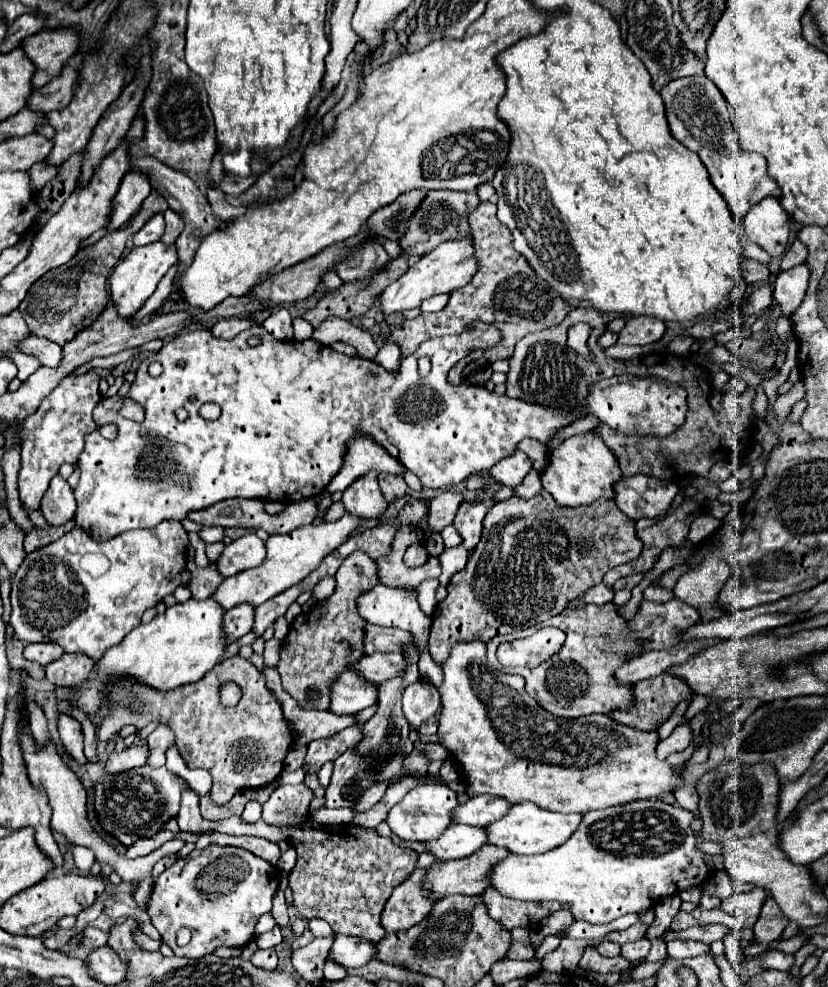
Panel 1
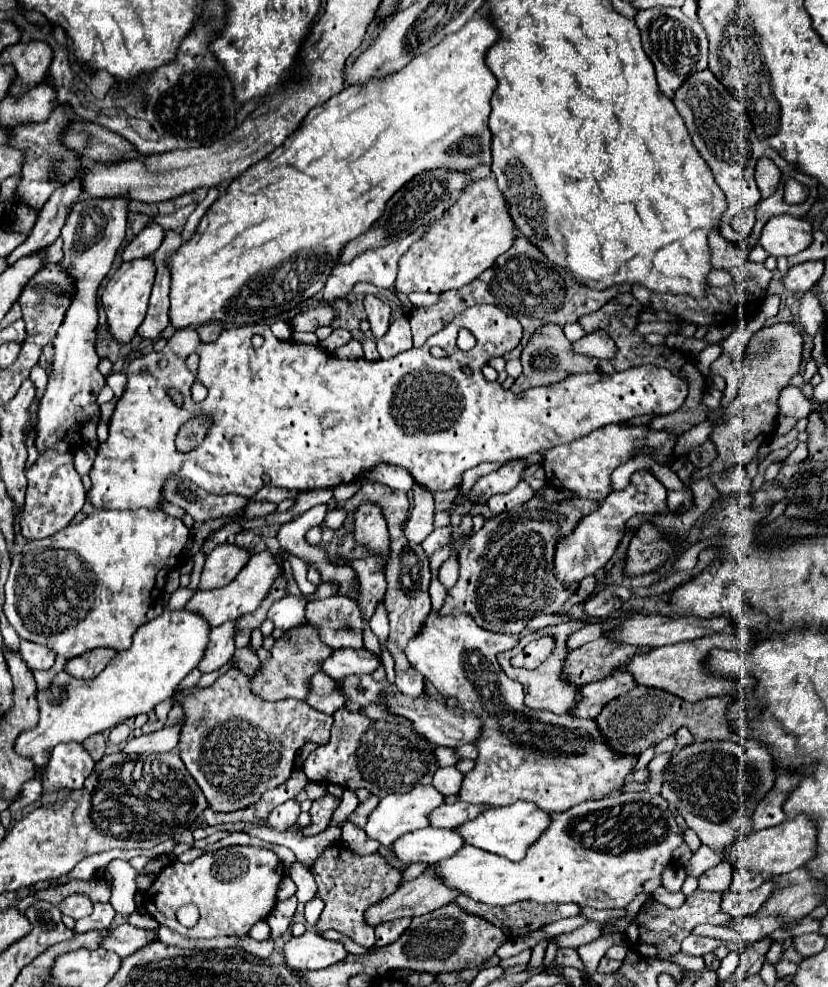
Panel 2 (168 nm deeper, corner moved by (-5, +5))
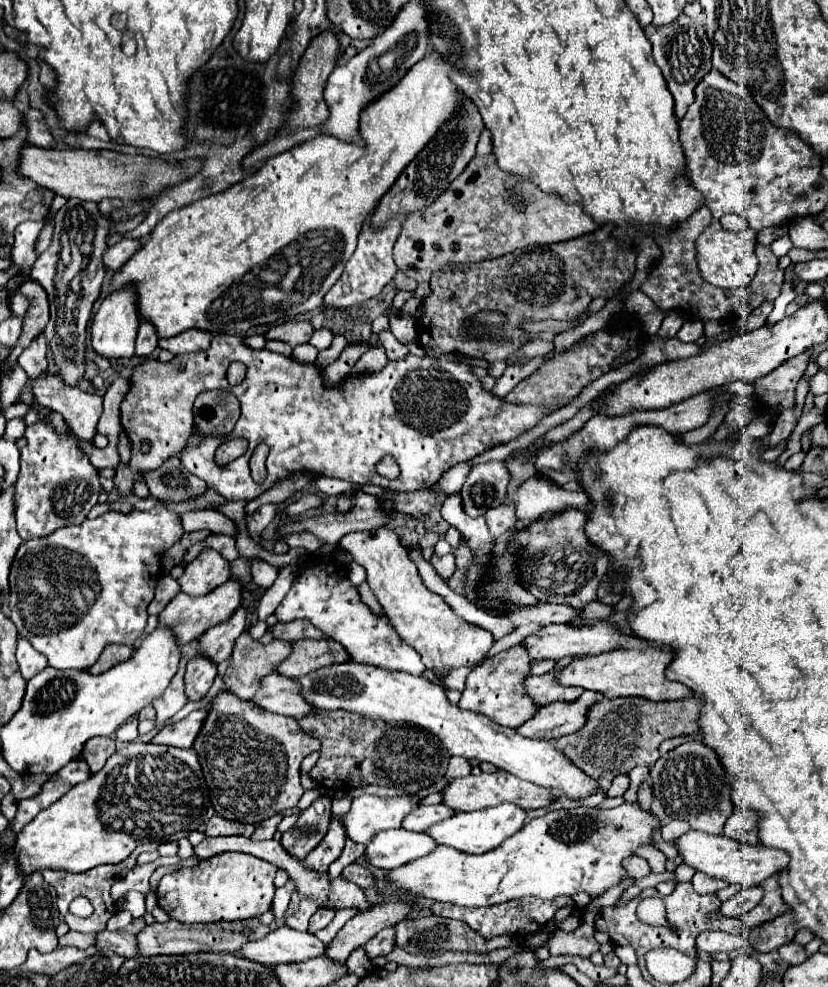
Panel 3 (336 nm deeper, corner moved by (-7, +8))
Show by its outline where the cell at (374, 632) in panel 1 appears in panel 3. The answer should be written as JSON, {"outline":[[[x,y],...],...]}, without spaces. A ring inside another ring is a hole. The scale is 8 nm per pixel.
{"outline":[[[297,619],[297,621],[289,621],[289,623],[277,623],[277,625],[271,627],[271,631],[275,633],[277,639],[285,639],[285,641],[327,639],[325,633],[317,631],[317,627],[313,627],[307,619]]]}

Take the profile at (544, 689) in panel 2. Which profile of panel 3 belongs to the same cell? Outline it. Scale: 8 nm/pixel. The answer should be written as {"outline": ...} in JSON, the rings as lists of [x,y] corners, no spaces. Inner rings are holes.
{"outline":[[[517,643],[507,651],[501,651],[499,655],[487,659],[483,665],[475,667],[467,675],[467,683],[461,693],[459,707],[483,713],[495,723],[505,727],[513,727],[513,729],[519,727],[541,709],[541,707],[533,707],[533,703],[529,703],[529,695],[525,695],[525,681],[529,677],[531,663],[533,661],[529,659],[529,653],[525,651],[523,643]]]}

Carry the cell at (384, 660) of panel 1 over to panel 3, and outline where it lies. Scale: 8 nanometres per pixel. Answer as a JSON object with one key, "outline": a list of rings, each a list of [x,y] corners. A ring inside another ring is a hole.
{"outline":[[[301,639],[293,643],[293,653],[285,659],[285,663],[279,665],[281,675],[289,677],[301,677],[309,675],[321,667],[337,665],[349,661],[349,653],[345,647],[331,639]]]}

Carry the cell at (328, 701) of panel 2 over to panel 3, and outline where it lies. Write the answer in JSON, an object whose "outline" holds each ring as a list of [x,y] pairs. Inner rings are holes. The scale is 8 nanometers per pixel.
{"outline":[[[271,673],[263,679],[261,689],[253,697],[253,701],[267,711],[289,715],[295,719],[301,719],[301,715],[315,711],[311,703],[305,703],[301,699],[301,687],[297,687],[297,681],[277,673]]]}

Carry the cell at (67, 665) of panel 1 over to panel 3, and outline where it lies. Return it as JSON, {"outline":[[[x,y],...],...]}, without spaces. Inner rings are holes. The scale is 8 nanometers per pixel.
{"outline":[[[109,645],[105,647],[105,651],[101,653],[101,657],[97,659],[97,663],[93,667],[89,667],[87,671],[91,675],[101,675],[107,669],[111,669],[115,663],[121,663],[125,659],[129,659],[133,653],[133,647],[125,647],[125,645]]]}

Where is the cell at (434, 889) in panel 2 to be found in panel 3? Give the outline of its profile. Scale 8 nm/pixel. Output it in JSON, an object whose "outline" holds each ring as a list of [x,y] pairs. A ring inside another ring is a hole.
{"outline":[[[389,899],[385,903],[373,905],[367,911],[357,913],[353,919],[349,919],[337,937],[327,945],[327,957],[345,963],[349,953],[361,945],[365,945],[377,931],[397,925],[399,921],[407,919],[413,905],[403,899]]]}

